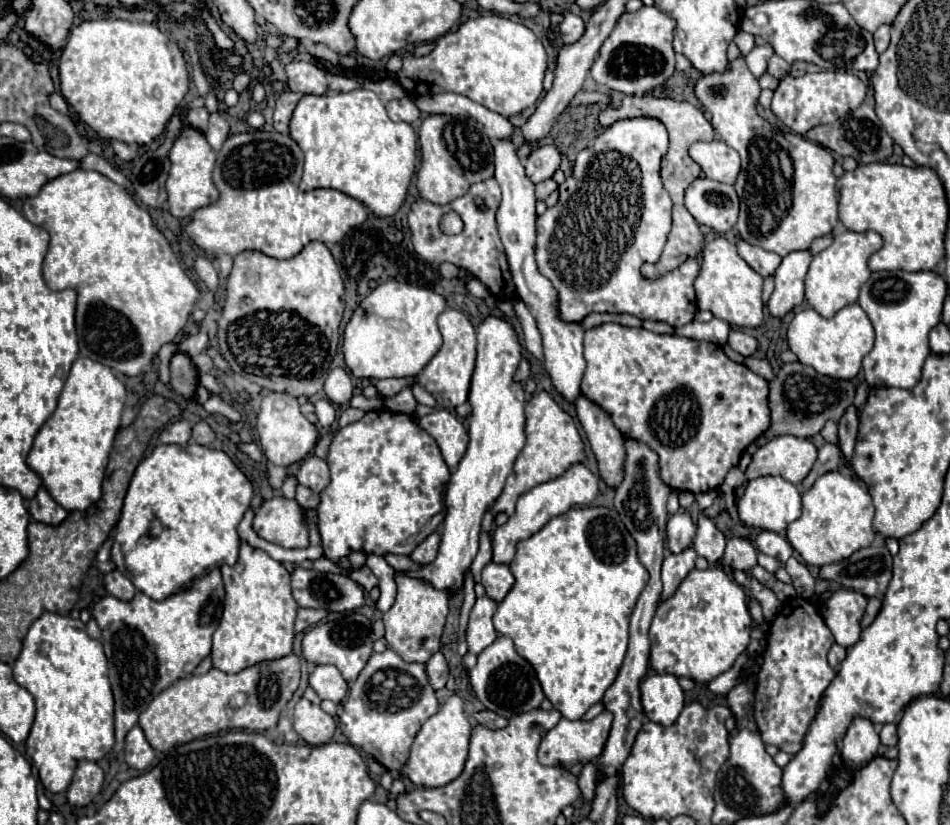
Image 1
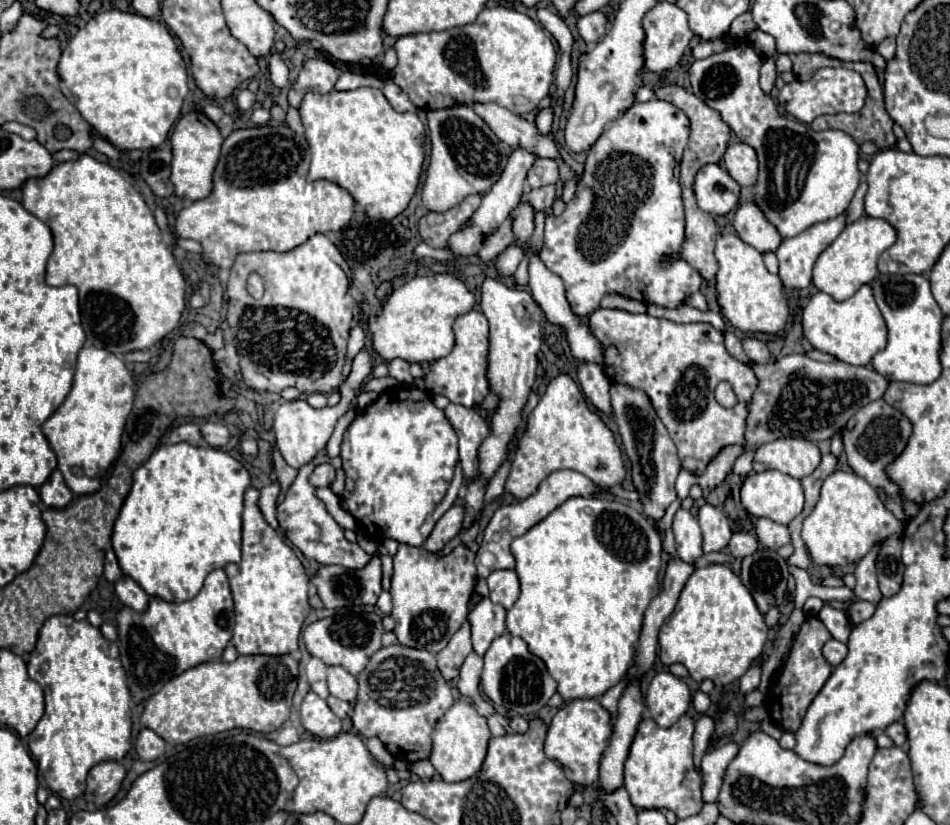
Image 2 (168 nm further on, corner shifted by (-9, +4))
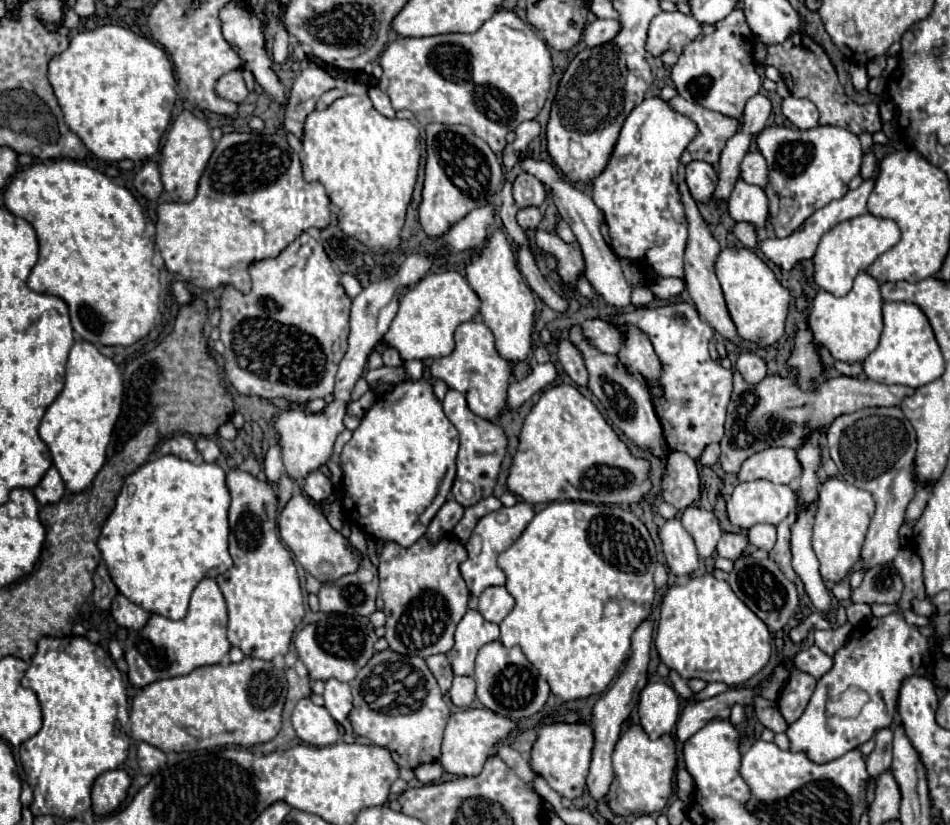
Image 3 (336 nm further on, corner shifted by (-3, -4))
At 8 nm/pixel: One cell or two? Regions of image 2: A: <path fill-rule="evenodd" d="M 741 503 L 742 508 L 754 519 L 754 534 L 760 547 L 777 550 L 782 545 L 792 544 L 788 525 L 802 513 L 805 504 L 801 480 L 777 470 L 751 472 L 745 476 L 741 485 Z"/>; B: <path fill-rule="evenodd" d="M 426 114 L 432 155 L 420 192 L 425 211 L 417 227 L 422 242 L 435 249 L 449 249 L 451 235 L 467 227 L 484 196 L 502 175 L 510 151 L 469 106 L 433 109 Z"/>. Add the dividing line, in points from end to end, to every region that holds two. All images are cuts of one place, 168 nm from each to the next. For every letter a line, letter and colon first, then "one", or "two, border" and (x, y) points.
A: two, border (754, 519), (757, 517), (770, 518), (779, 524), (787, 526)
B: two, border (488, 190), (468, 194), (457, 204), (444, 211), (438, 212), (428, 209), (425, 211)

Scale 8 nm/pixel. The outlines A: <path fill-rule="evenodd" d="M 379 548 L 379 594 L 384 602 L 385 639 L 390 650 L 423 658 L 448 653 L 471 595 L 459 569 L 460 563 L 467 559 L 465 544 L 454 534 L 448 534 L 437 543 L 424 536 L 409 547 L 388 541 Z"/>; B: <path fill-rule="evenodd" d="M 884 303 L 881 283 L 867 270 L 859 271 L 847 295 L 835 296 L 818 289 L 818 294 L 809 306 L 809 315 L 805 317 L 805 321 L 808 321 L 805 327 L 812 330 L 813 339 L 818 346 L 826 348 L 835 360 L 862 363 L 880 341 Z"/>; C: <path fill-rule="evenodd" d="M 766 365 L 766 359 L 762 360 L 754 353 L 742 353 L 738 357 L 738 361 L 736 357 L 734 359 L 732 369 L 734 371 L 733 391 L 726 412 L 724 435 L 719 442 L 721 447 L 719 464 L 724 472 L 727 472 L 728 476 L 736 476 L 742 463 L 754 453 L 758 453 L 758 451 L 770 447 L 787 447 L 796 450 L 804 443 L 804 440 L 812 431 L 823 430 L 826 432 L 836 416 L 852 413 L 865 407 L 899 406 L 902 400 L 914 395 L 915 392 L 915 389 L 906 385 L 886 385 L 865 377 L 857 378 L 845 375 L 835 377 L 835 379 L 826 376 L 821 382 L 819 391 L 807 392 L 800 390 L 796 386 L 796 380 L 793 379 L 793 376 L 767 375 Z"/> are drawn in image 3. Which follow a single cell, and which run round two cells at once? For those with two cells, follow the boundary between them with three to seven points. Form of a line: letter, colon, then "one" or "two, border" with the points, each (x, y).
A: one
B: one
C: two, border (734, 371), (752, 384), (756, 384), (767, 375)

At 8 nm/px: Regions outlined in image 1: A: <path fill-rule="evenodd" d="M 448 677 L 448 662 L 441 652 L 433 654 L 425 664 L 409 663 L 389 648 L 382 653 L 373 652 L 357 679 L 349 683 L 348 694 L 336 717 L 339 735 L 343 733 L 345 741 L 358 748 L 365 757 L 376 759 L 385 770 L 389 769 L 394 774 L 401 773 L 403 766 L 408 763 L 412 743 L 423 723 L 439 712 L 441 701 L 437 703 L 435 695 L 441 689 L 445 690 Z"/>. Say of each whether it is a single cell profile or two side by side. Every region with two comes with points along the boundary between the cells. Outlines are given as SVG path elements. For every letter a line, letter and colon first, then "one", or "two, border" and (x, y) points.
A: two, border (425, 664), (428, 682), (437, 692)

